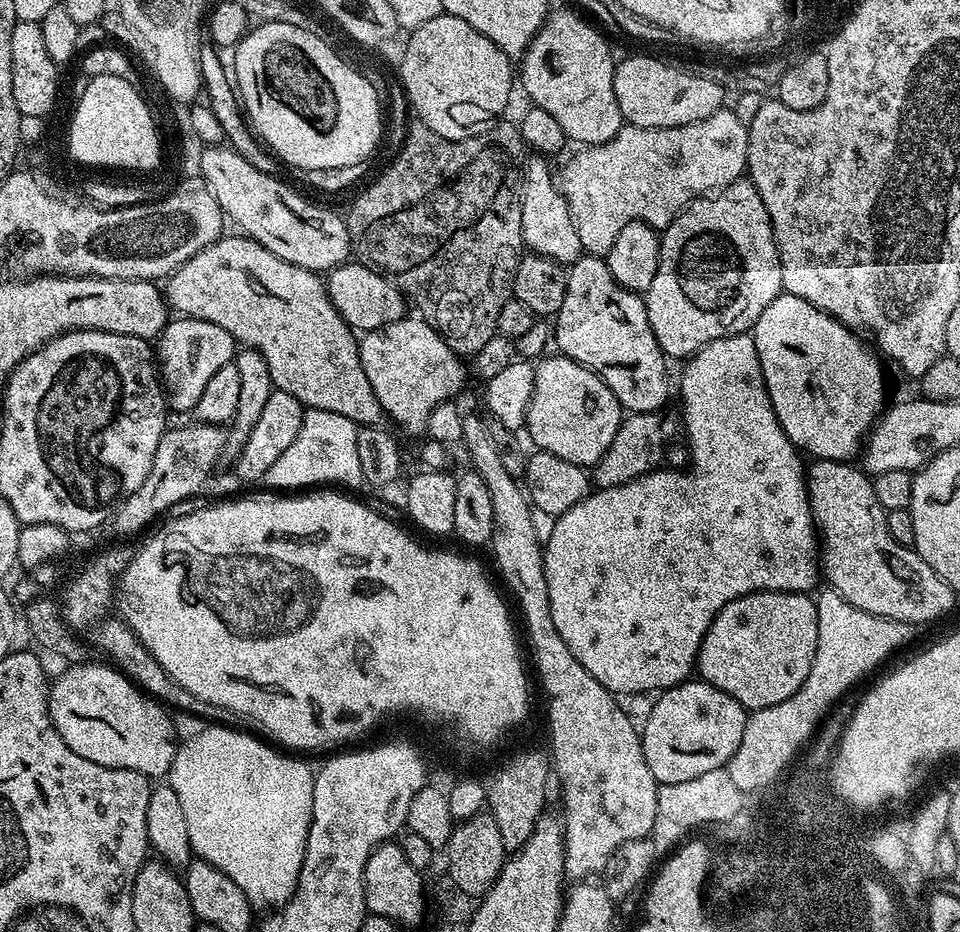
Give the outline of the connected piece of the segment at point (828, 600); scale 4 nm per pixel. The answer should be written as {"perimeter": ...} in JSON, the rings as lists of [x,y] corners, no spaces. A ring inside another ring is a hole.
{"perimeter":[[[832,590],[816,600],[816,609],[818,650],[810,674],[806,674],[806,682],[802,682],[786,702],[766,706],[751,715],[748,734],[726,766],[735,786],[744,794],[770,787],[781,775],[780,780],[812,740],[829,709],[852,688],[851,684],[862,679],[871,668],[878,667],[891,652],[898,651],[914,632],[913,625],[907,620],[875,616],[854,607]]]}

